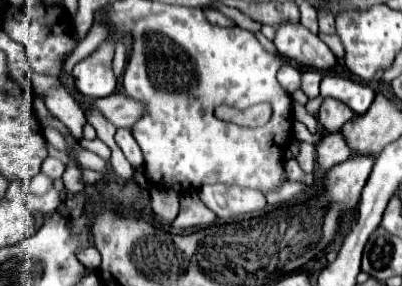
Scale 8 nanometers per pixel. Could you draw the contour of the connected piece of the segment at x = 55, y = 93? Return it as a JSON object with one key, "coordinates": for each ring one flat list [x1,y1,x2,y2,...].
{"coordinates":[[29,74,32,89,37,97,45,101,45,107,53,117,57,117,75,139,83,139,83,127,87,123,83,107,69,95,63,83,55,77]]}

